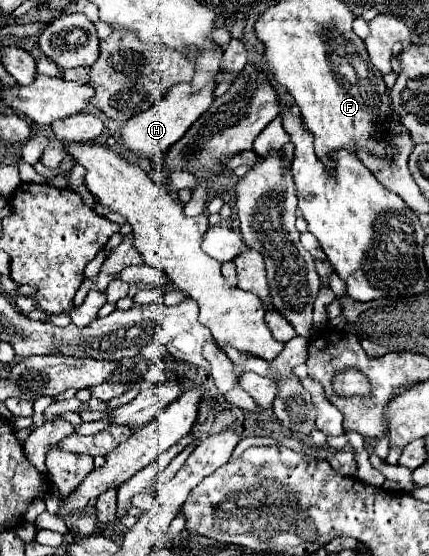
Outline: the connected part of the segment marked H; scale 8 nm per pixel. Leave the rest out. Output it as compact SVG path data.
M215 46L211 50L203 50L199 54L199 58L195 60L195 76L191 82L179 82L173 84L167 94L157 100L149 110L137 114L135 118L127 120L121 128L121 138L125 142L125 146L133 152L141 152L141 154L159 154L159 152L167 152L179 138L183 138L183 134L191 128L191 124L211 106L211 102L215 100L213 90L215 90L215 80L213 76L219 72L219 60L223 56L223 48Z

